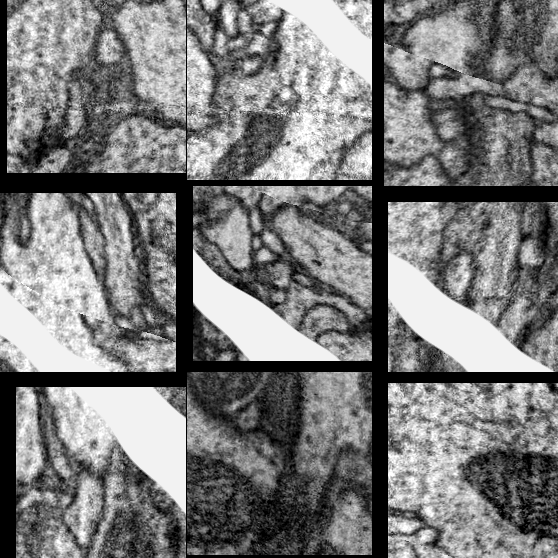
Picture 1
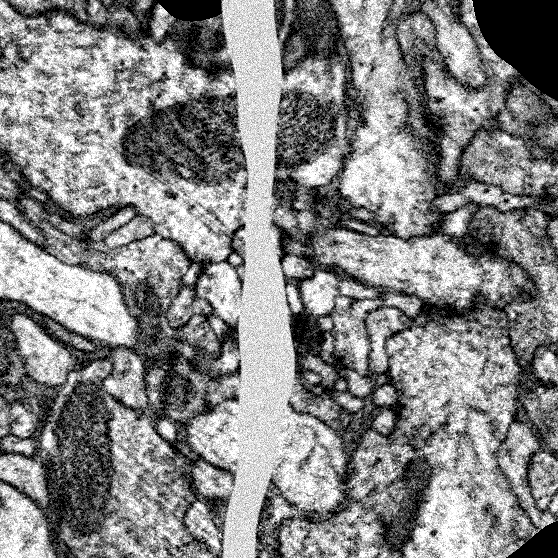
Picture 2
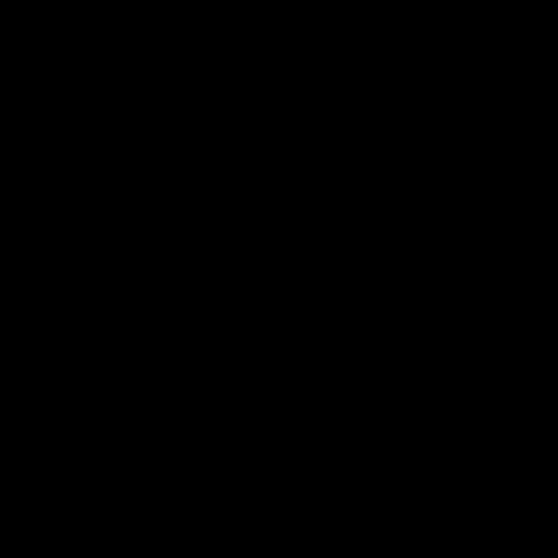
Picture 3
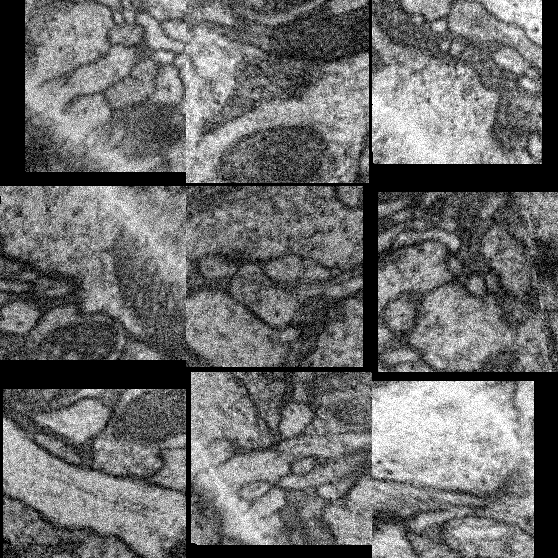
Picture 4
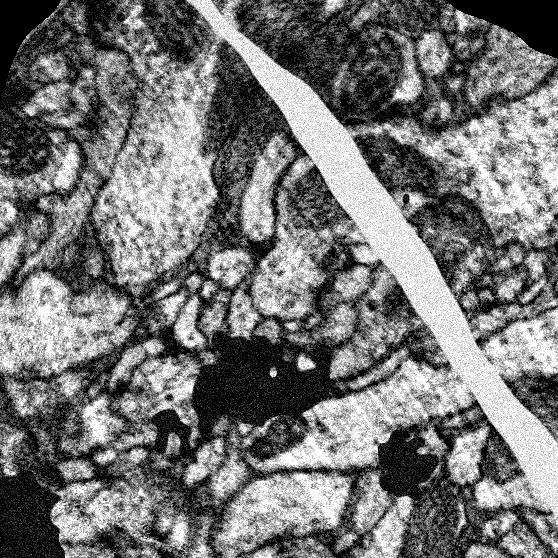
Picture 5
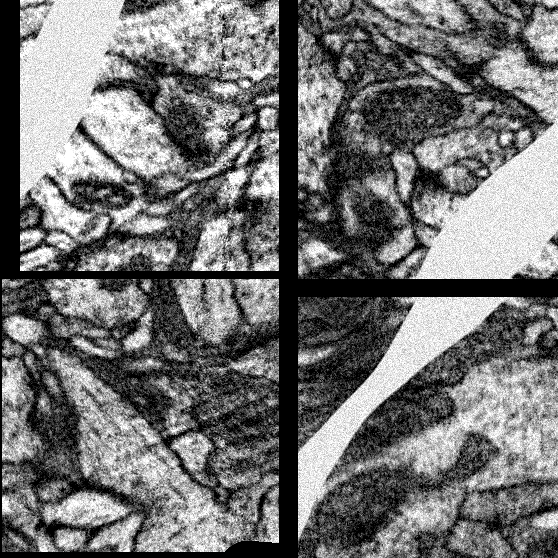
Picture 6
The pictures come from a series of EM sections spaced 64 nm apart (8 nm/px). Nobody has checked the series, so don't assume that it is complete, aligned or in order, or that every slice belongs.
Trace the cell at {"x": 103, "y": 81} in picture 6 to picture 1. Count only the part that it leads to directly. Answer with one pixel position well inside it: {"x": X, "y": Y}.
{"x": 84, "y": 516}

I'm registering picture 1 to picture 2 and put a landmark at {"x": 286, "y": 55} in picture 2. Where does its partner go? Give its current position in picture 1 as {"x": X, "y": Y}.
{"x": 230, "y": 430}

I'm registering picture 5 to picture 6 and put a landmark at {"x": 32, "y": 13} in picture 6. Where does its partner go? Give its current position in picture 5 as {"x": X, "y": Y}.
{"x": 372, "y": 513}

